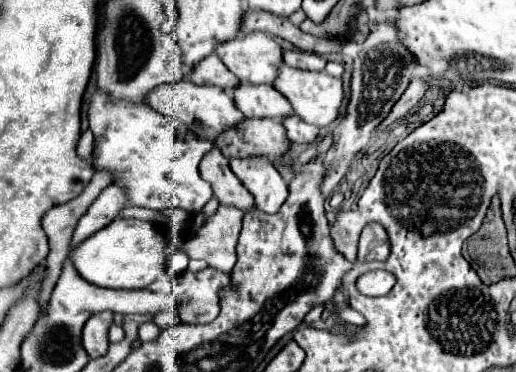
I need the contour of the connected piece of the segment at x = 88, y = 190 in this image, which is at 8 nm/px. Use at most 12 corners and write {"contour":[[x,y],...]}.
{"contour":[[100,171],[77,198],[43,216],[49,238],[47,282],[39,294],[43,314],[61,266],[71,252],[79,218],[111,182]]}

